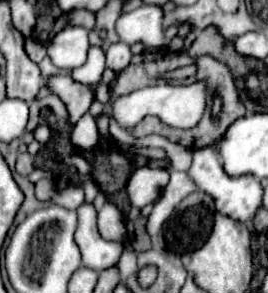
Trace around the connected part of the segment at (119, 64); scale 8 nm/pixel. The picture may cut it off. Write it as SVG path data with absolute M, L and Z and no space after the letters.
M125 42L111 44L105 54L107 54L107 68L113 72L121 72L123 68L127 68L133 58L133 54Z

